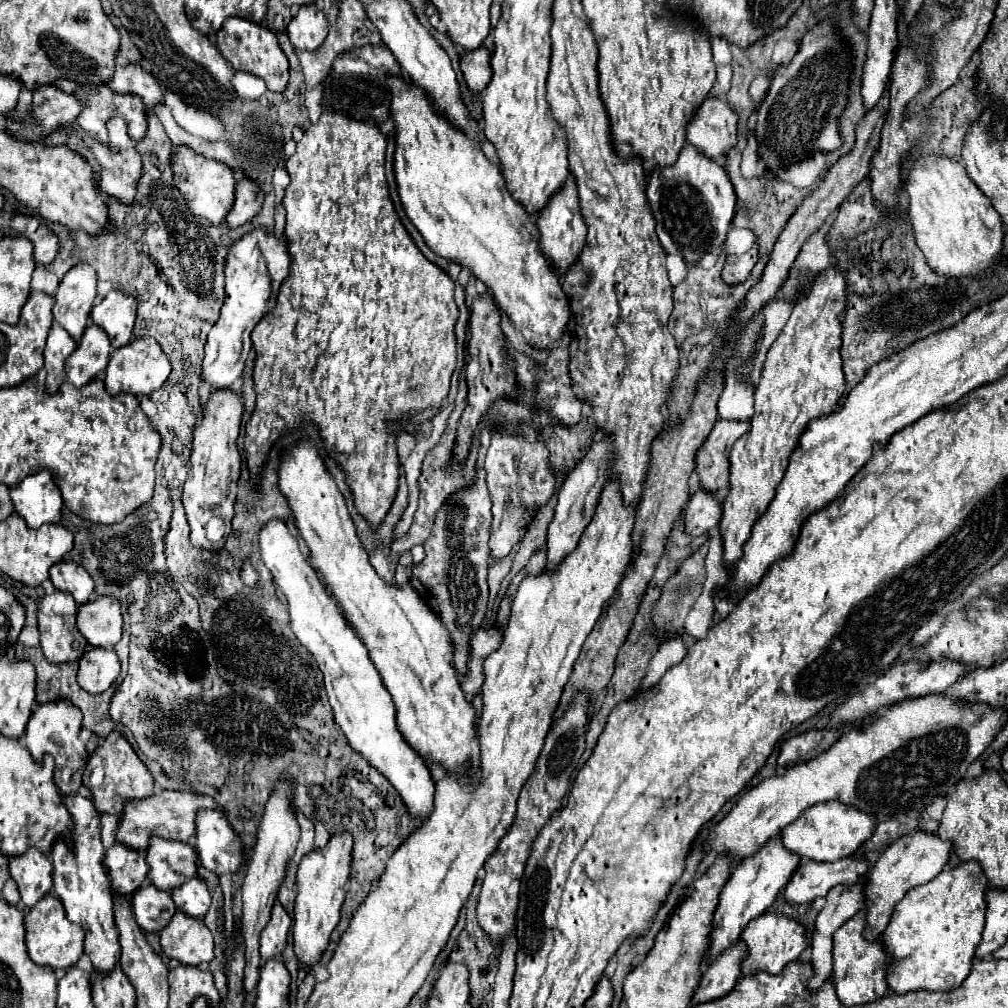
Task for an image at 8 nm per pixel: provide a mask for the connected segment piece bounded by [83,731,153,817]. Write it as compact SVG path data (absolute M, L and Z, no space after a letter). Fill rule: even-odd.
M113 731L95 749L95 753L89 757L87 767L85 767L85 773L83 773L83 785L91 789L91 793L93 793L93 805L97 805L97 811L99 813L109 813L109 815L117 815L117 817L123 815L123 807L125 807L127 801L145 799L145 797L151 797L153 795L153 777L151 777L149 769L137 757L137 753L129 745L129 741L121 733L117 733L117 731ZM99 765L105 769L105 777L103 777L103 783L99 787L93 787L89 783L89 773L95 767L99 767Z

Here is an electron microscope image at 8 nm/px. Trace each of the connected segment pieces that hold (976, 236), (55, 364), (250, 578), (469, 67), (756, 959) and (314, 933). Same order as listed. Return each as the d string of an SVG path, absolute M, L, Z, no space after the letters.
M937 153L921 155L911 165L905 191L909 193L909 217L915 233L915 243L925 253L927 263L933 267L933 271L947 277L993 275L993 261L1001 253L1001 243L1003 243L1001 215L995 211L991 201L977 189L977 185L973 185L973 181L967 177L961 161Z
M53 323L47 335L45 345L45 369L47 369L47 381L45 389L47 393L57 393L57 389L65 383L65 359L75 351L77 341L61 329L61 325Z
M245 559L243 565L241 565L241 581L243 581L245 585L249 585L249 587L255 587L257 579L259 579L259 573L257 573L255 567L251 565L251 561Z
M479 47L475 51L467 51L461 57L461 71L463 79L467 83L467 89L471 91L473 99L481 95L481 91L487 87L491 81L491 65L489 65L489 51L485 47Z
M763 913L761 917L749 921L745 931L741 933L741 939L747 943L747 949L749 949L749 955L741 965L743 975L747 975L747 973L753 975L757 971L777 975L777 973L781 973L781 969L787 963L799 959L799 955L807 947L805 927L799 921L795 921L795 919L787 917L787 915L781 915L781 913Z
M349 831L337 833L323 849L315 849L303 857L297 869L297 897L293 915L293 947L299 959L299 969L309 971L319 963L329 945L329 935L341 919L341 905L345 899L345 883L351 869L353 837Z

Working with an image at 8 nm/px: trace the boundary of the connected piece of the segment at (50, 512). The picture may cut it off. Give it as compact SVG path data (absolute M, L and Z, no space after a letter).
M47 471L29 475L21 485L9 487L9 497L15 513L25 519L29 529L39 529L43 523L61 523L63 497Z

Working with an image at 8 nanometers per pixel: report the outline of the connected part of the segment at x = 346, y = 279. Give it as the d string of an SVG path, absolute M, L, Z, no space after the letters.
M323 111L319 121L315 125L309 125L307 131L303 133L301 141L297 143L295 155L291 155L287 159L285 167L289 171L291 183L285 189L283 207L287 211L285 237L289 241L289 251L293 255L293 263L291 263L289 277L283 281L283 285L279 289L275 309L271 313L267 313L251 333L251 341L253 341L255 353L257 353L255 371L253 371L257 407L255 407L251 421L245 427L245 445L243 445L245 461L247 461L249 477L251 477L251 487L257 487L271 447L285 433L291 433L293 429L311 421L317 427L317 431L325 443L325 451L339 463L341 471L345 473L345 481L353 493L357 513L361 517L365 517L365 521L371 525L371 529L377 529L379 523L385 519L385 515L395 499L395 493L397 493L397 479L399 479L399 461L397 461L397 445L395 445L397 433L403 431L407 423L411 423L413 415L425 411L427 407L437 411L449 393L449 379L451 379L451 373L457 363L457 341L455 341L453 329L455 329L455 321L459 317L459 309L453 301L455 285L453 285L451 277L419 253L417 245L411 241L409 233L405 231L405 227L401 225L401 221L393 209L393 203L389 199L387 181L385 181L385 171L383 171L385 149L387 149L387 139L373 121L361 123L361 121L349 119L343 113Z

